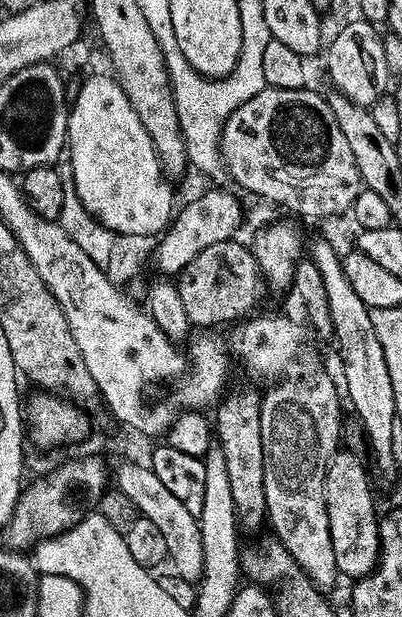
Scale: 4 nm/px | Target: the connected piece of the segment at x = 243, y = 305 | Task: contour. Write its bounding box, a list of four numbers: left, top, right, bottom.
[176,239,266,329]

